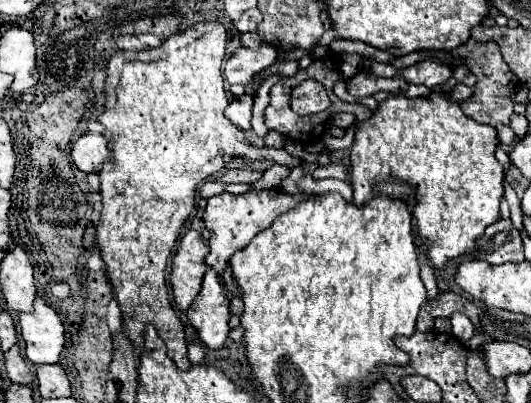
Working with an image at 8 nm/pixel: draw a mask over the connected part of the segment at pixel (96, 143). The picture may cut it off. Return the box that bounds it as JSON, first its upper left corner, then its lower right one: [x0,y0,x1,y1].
[70,133,110,173]

